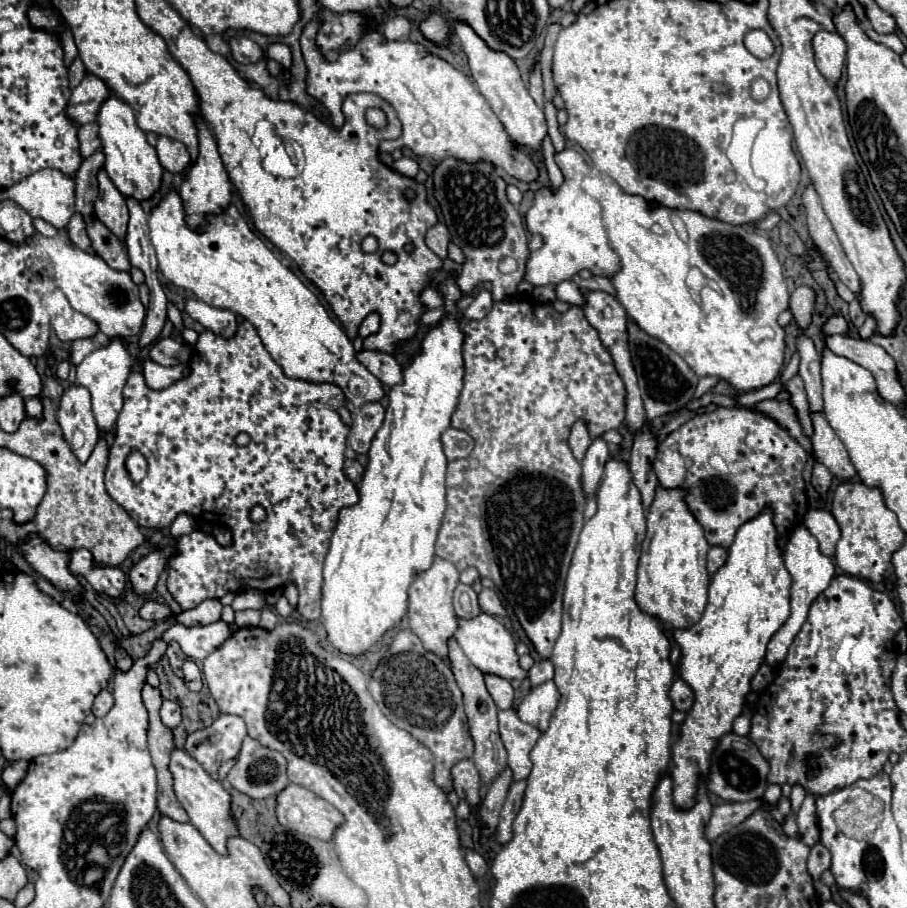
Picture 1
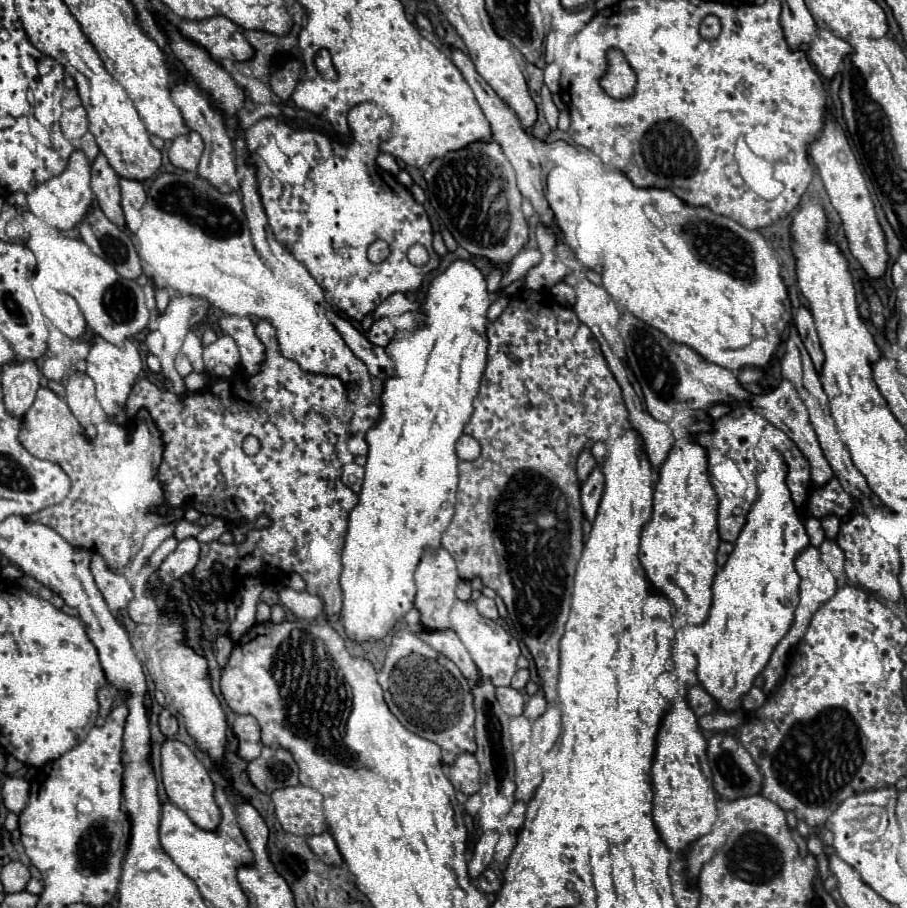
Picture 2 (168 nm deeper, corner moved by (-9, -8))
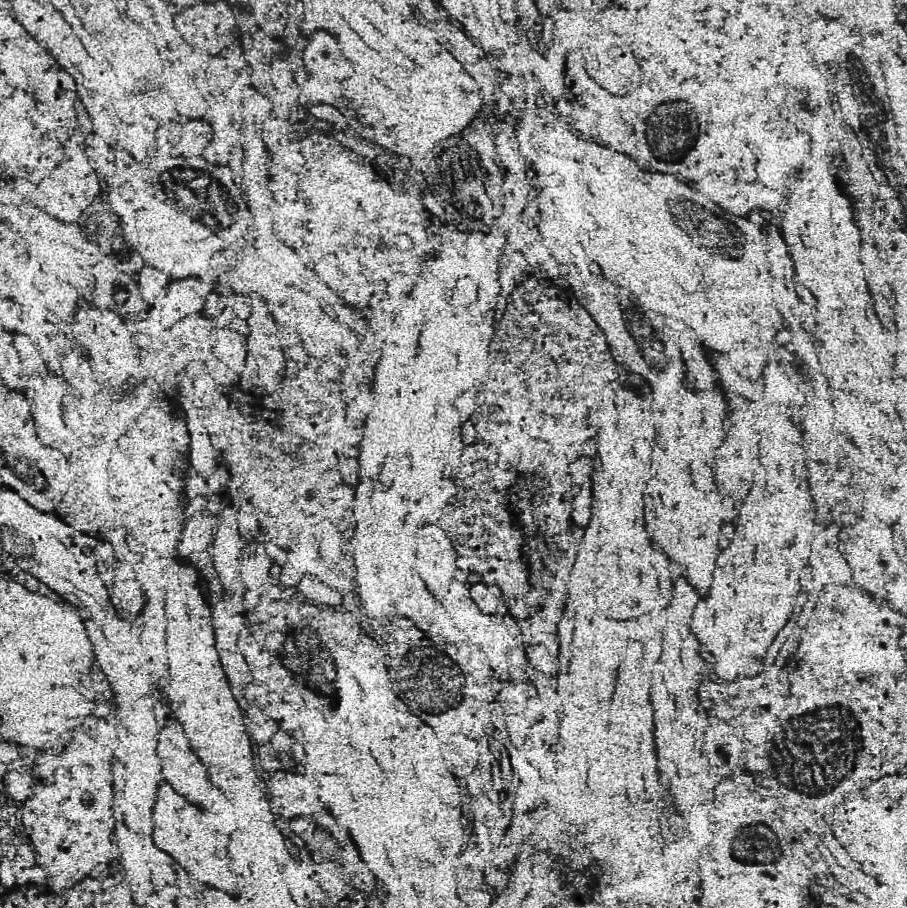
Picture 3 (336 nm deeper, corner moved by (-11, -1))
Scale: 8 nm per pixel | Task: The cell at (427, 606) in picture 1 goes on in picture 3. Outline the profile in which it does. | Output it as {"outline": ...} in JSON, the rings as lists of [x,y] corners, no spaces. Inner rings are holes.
{"outline":[[[427,524],[417,532],[417,568],[429,592],[441,600],[443,592],[453,582],[457,570],[457,554],[449,538],[439,526]]]}

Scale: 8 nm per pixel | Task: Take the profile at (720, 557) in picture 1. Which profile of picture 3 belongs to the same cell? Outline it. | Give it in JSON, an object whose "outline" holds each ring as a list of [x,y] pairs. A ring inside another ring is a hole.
{"outline":[[[725,522],[723,528],[721,528],[721,542],[719,542],[719,550],[725,550],[725,548],[731,544],[733,536],[735,536],[735,526],[733,526],[731,522]]]}

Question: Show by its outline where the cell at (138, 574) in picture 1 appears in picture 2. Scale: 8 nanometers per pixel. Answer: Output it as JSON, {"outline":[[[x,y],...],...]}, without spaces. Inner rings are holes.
{"outline":[[[187,537],[187,539],[179,541],[177,549],[171,555],[167,555],[167,559],[159,567],[161,569],[161,579],[165,583],[171,583],[171,581],[183,577],[185,573],[193,571],[197,561],[199,561],[199,551],[201,551],[199,547],[201,545],[195,537]]]}

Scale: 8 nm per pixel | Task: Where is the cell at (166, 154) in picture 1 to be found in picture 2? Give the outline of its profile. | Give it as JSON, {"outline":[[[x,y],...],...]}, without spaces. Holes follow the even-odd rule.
{"outline":[[[189,131],[187,135],[179,135],[177,139],[173,139],[173,145],[169,147],[171,163],[185,171],[197,169],[201,153],[203,153],[203,139],[195,131]]]}

